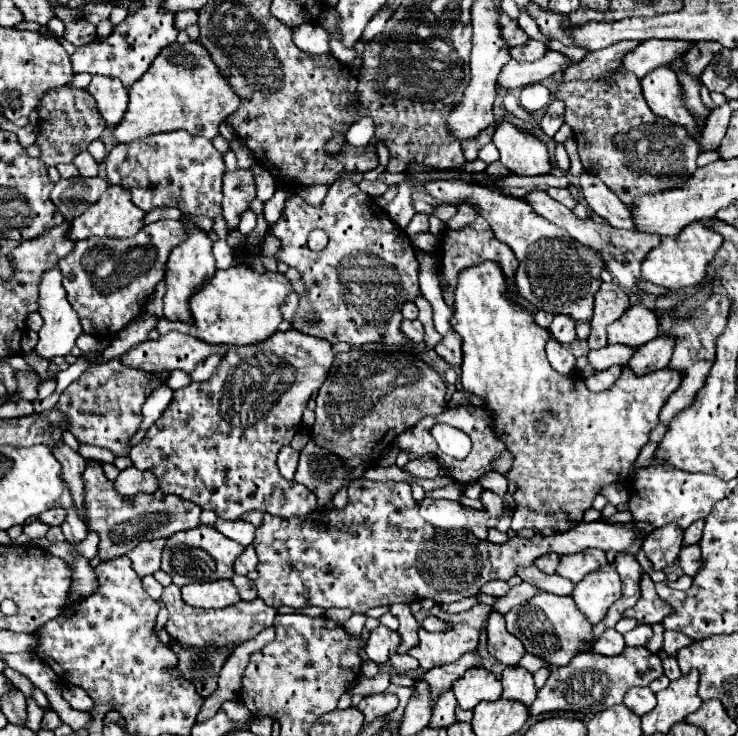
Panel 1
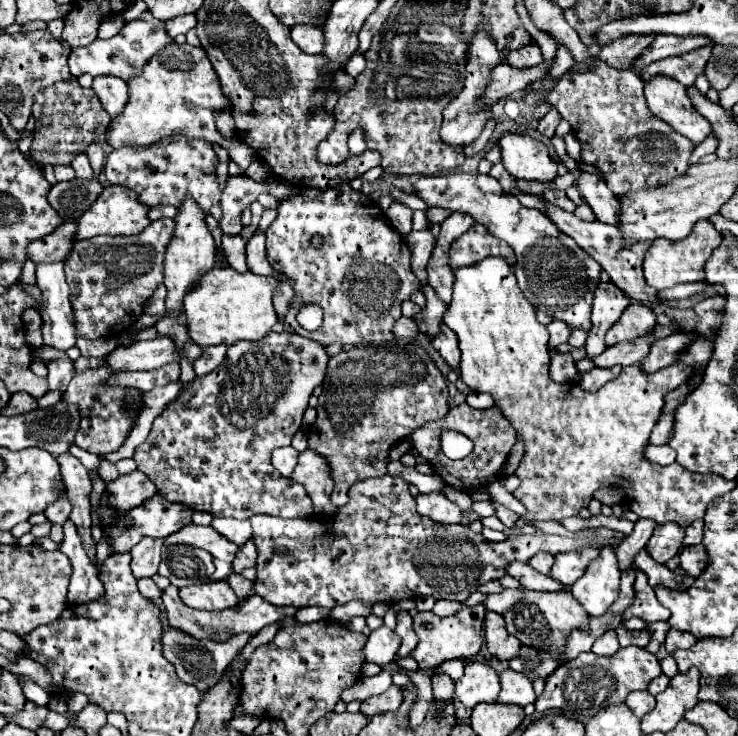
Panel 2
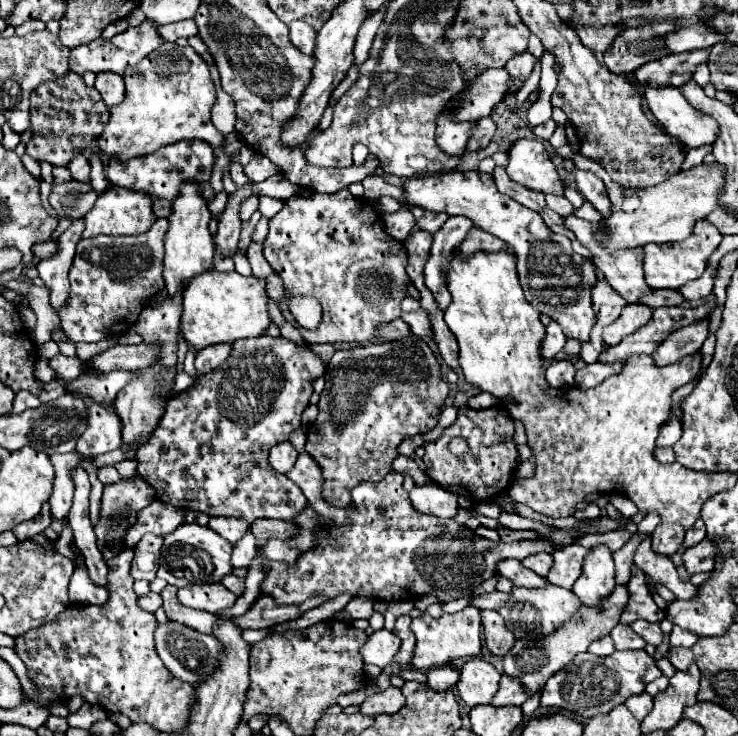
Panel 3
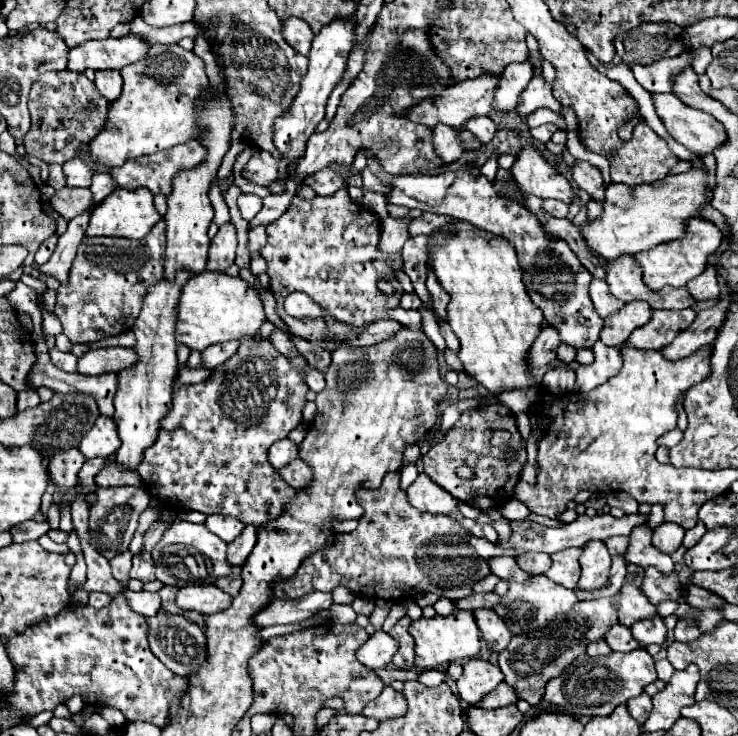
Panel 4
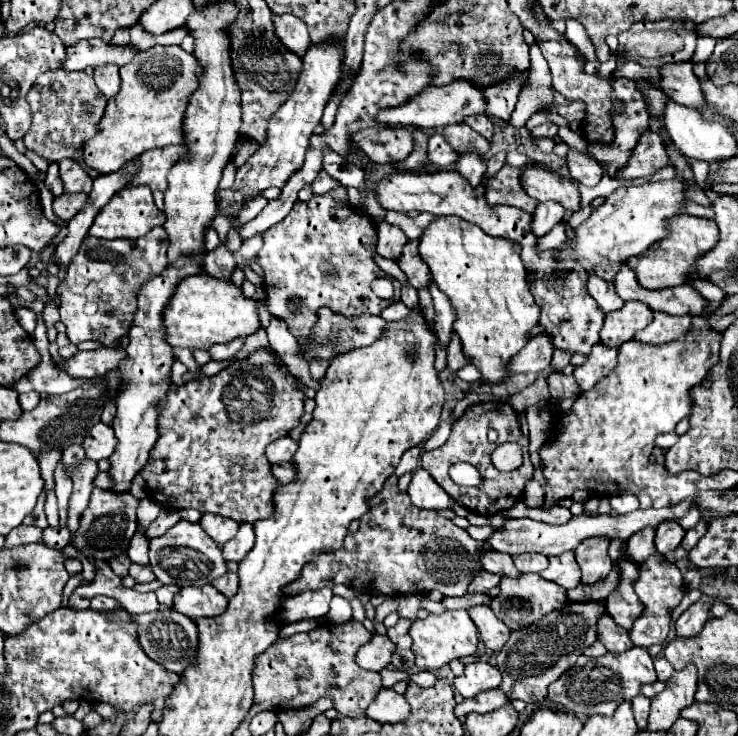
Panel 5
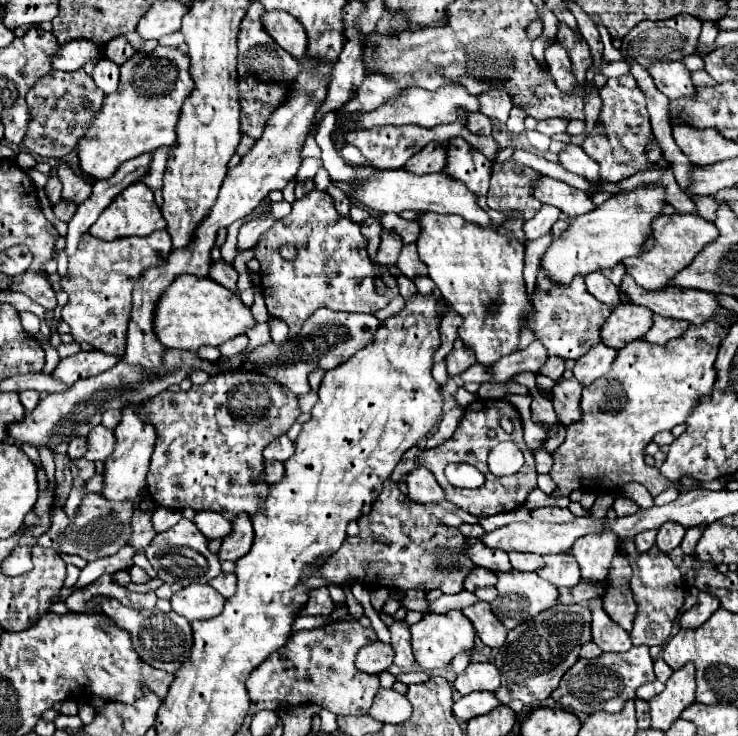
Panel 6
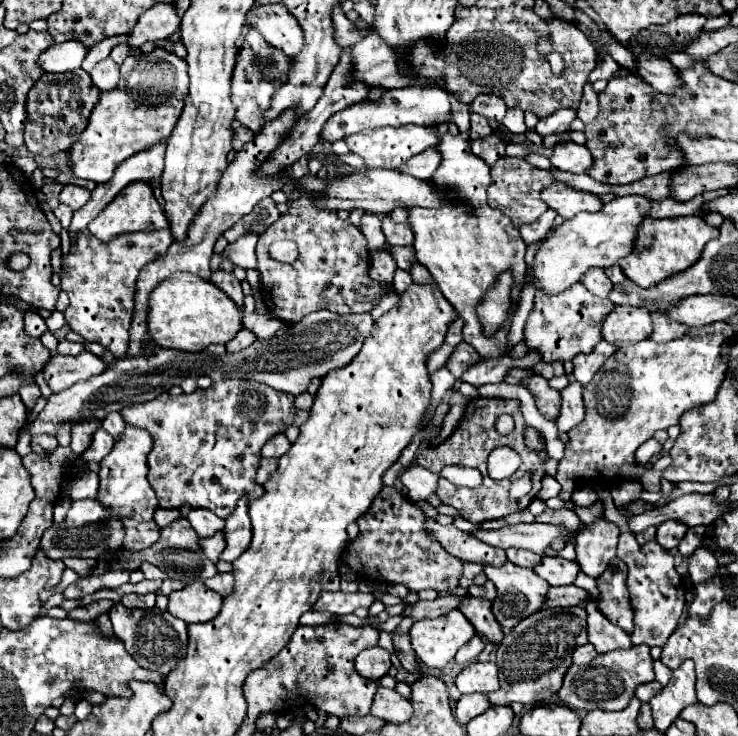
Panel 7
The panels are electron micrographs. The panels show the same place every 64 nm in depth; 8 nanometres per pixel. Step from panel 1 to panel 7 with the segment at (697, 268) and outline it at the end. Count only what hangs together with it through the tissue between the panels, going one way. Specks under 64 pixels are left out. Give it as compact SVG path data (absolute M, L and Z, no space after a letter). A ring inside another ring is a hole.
M680 216L680 218L664 218L664 220L646 218L638 226L634 250L628 256L624 256L618 262L618 266L622 268L626 278L630 278L642 288L648 288L668 276L674 276L690 268L700 258L706 242L710 242L716 236L718 236L718 230L706 224L702 216Z

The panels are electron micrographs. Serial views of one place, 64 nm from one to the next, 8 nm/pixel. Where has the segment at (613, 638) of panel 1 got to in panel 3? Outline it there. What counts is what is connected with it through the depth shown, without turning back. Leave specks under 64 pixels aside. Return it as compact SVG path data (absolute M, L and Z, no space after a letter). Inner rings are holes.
M604 636L602 640L596 640L588 646L588 652L596 654L596 656L610 656L614 652L614 644L612 644L612 638L610 636Z

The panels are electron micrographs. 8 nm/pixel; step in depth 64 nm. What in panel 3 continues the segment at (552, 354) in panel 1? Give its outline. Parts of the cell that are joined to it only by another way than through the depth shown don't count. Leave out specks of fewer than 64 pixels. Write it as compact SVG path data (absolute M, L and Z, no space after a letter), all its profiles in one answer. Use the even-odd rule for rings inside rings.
M560 360L548 366L546 370L546 382L552 388L572 388L574 386L574 374L576 368L572 366L570 360Z

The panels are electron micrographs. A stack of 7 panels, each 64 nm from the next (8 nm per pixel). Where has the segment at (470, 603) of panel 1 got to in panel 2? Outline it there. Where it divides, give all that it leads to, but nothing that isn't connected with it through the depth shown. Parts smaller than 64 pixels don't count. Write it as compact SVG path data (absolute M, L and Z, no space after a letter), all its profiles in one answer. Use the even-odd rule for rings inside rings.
M438 600L434 605L432 612L438 615L439 617L446 617L456 614L462 608L464 608L462 602Z

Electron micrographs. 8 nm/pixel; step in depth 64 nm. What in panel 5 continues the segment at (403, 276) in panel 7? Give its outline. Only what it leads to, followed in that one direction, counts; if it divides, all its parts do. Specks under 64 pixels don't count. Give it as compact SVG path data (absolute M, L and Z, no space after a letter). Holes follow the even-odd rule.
M410 284L402 286L402 302L404 302L408 308L412 308L412 306L418 304L418 292L416 292L414 286L410 286Z

